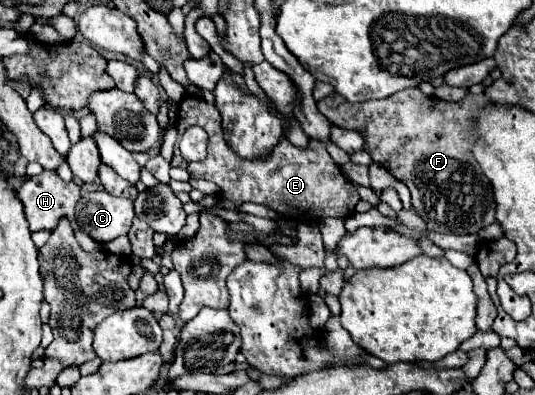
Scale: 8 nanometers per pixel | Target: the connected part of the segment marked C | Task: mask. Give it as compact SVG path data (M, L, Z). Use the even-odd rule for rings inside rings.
M89 191L77 203L77 223L97 243L109 243L119 235L127 235L135 217L129 199L113 197L107 191Z

